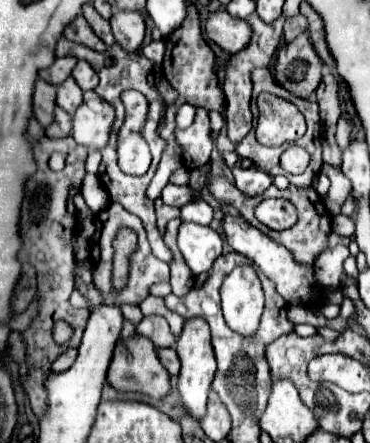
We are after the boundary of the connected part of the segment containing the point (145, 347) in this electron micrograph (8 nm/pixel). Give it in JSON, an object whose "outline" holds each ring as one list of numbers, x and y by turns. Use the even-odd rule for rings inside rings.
{"outline":[[134,335,134,337,126,339,126,341,118,341,116,343,114,357,112,357,112,363,110,363,110,369,108,369,108,383,116,391,122,391,122,393,136,391,136,393,148,395,148,397,152,397,156,401,160,401,166,395,170,395,170,375,162,367,154,343,150,339,138,337,138,335]]}

